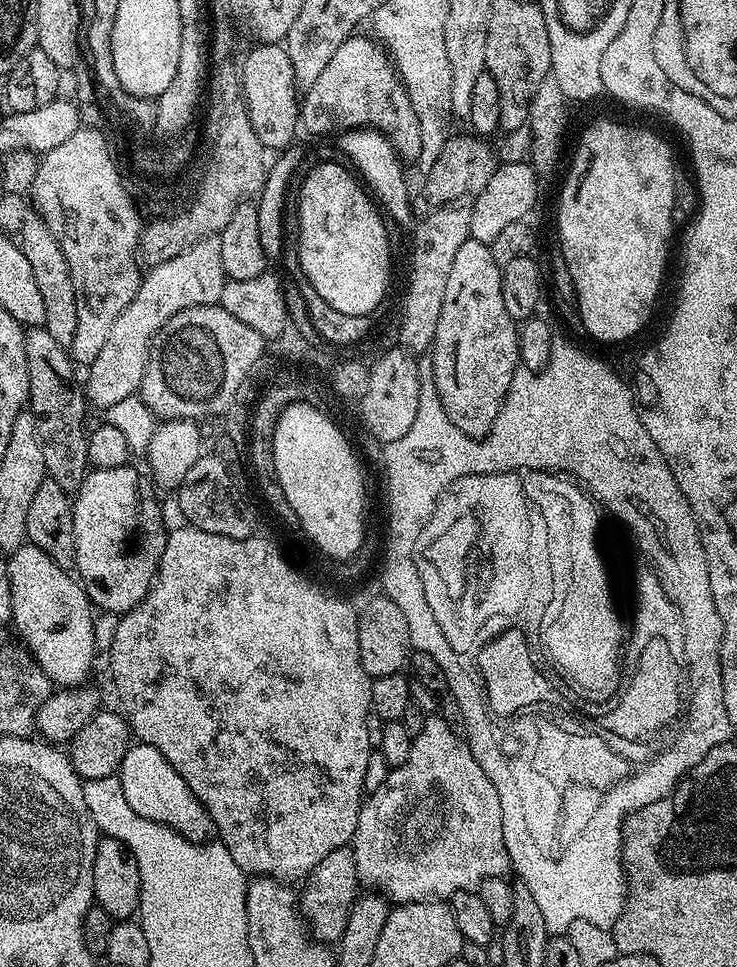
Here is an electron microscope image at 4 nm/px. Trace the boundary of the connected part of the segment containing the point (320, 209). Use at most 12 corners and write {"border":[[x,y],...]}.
{"border":[[361,181],[301,182],[298,255],[334,310],[388,292],[388,228]]}

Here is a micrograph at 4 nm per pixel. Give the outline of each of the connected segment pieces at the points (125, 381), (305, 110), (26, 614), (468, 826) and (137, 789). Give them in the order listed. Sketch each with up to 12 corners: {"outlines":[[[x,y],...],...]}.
{"outlines":[[[219,235],[145,271],[87,365],[93,409],[134,396],[153,328],[219,305]],[[353,34],[302,96],[312,136],[375,129],[401,161],[422,126],[387,51]],[[25,542],[7,557],[12,624],[53,685],[98,659],[94,605]],[[440,715],[361,803],[396,904],[507,877],[500,789]],[[133,743],[118,775],[130,810],[197,842],[210,814],[182,774]]]}

